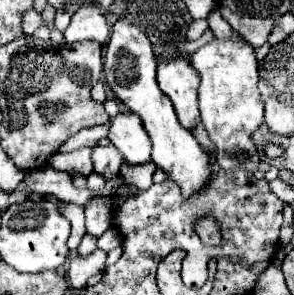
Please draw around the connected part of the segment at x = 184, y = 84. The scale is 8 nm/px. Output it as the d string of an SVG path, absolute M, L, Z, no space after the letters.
M164 58L158 62L158 86L172 100L180 124L192 132L200 122L198 72L186 58Z

